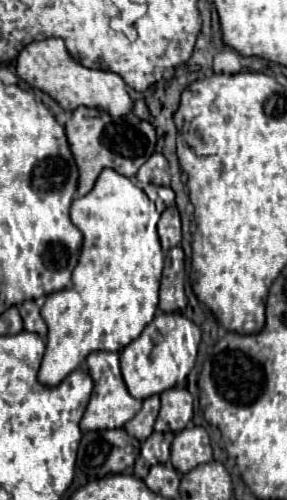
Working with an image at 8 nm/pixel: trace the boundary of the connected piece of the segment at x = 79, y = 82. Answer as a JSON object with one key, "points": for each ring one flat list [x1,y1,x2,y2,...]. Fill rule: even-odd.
{"points":[[48,38,42,42,32,42,28,44,16,64,16,72,22,80,26,80,30,86,50,94,66,112,76,110,78,106,88,106,88,108,98,108,104,110,112,116,126,116,132,110,132,98,128,96,124,80,106,70,90,70,74,62,64,46,62,38]]}

